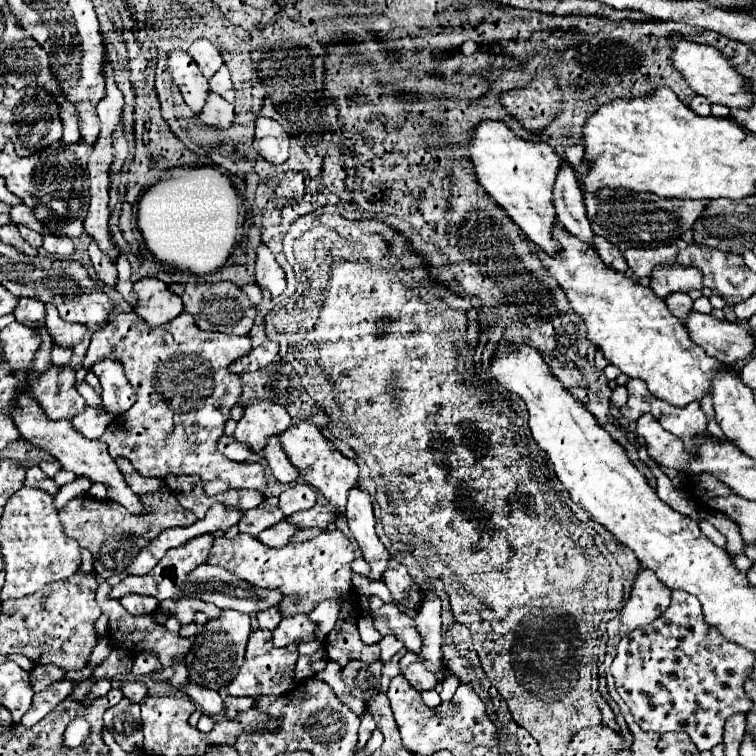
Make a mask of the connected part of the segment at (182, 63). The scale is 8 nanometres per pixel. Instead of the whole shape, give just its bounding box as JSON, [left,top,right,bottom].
[168,51,208,113]

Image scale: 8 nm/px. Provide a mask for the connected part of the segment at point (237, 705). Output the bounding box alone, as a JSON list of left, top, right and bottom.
[220,689,254,719]

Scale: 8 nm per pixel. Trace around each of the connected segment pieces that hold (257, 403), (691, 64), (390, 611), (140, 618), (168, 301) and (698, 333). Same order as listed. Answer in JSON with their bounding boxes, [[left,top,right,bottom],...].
[[236,399,290,453],[670,41,750,107],[372,603,422,655],[96,581,196,683],[134,277,182,327],[684,311,754,363]]

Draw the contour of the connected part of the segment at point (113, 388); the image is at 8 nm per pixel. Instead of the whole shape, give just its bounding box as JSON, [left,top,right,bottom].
[92,359,136,417]

